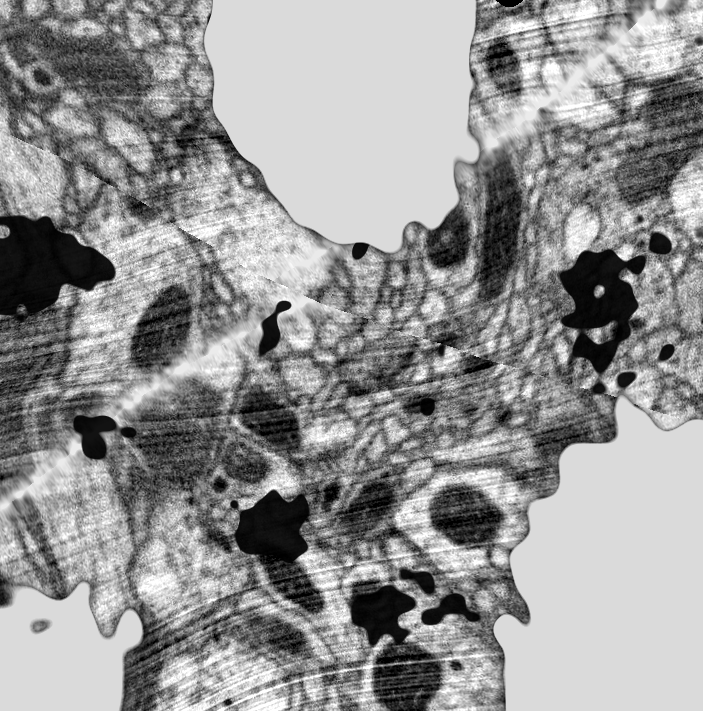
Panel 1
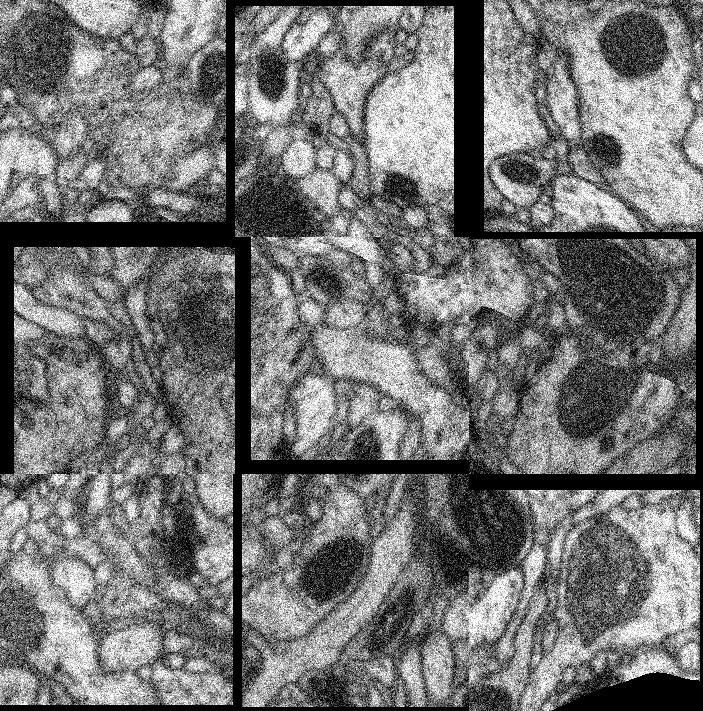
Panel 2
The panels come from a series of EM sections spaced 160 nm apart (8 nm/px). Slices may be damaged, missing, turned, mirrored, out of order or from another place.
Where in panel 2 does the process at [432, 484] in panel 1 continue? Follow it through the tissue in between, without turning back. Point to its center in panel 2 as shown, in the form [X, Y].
[317, 413]

